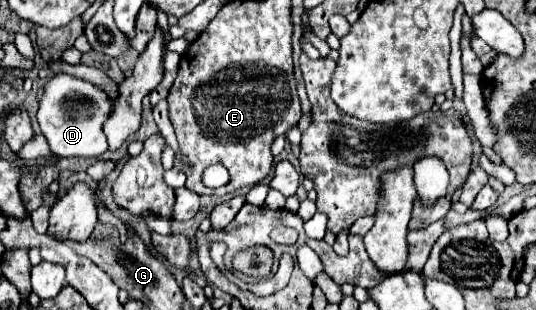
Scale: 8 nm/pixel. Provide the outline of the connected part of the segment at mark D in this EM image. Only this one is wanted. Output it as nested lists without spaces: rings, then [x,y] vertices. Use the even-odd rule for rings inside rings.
[[[59,73],[45,85],[45,95],[39,103],[37,121],[41,127],[41,133],[45,135],[51,151],[59,157],[97,157],[107,151],[107,139],[101,131],[103,121],[111,113],[111,99],[107,93],[97,89],[95,85],[75,79],[71,75]],[[87,105],[85,113],[69,113],[71,107],[83,107]]]

